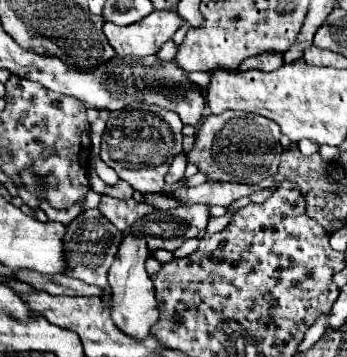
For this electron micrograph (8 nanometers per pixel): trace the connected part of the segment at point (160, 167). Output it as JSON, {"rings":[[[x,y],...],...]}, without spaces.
{"rings":[[[136,104],[128,110],[110,112],[106,132],[102,136],[100,158],[134,190],[142,194],[160,192],[166,184],[164,178],[176,156],[176,150],[182,150],[182,138],[182,122],[176,112],[150,104]]]}

